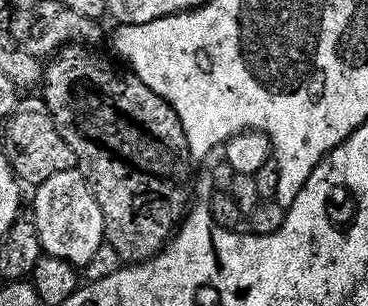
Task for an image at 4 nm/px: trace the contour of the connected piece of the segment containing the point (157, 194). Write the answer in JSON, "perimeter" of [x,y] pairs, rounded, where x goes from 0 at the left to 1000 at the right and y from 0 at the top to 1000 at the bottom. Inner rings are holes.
{"perimeter":[[[188,150],[174,157],[160,176],[141,183],[128,199],[120,225],[114,324],[120,343],[128,346],[147,386],[147,412],[158,412],[158,438],[168,438],[179,477],[190,477],[190,490],[201,490],[212,556],[226,569],[231,588],[239,592],[245,621],[277,686],[283,703],[283,781],[288,794],[310,804],[310,817],[321,824],[329,853],[340,866],[391,863],[399,850],[418,846],[457,801],[459,784],[478,768],[489,735],[500,725],[503,706],[516,690],[516,670],[524,663],[522,546],[527,546],[527,526],[522,493],[511,474],[505,425],[495,425],[495,399],[473,356],[440,317],[418,307],[418,294],[408,294],[408,281],[397,281],[397,268],[378,261],[367,242],[334,248],[332,239],[313,235],[277,186],[258,183],[255,173],[261,170],[228,150]]]}

